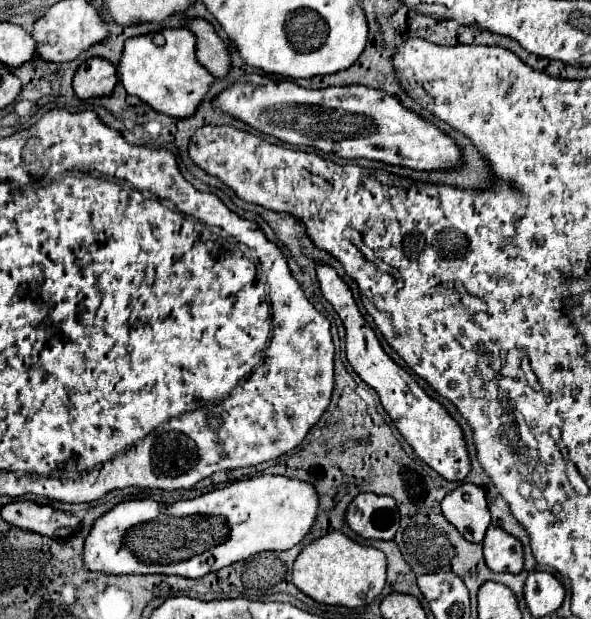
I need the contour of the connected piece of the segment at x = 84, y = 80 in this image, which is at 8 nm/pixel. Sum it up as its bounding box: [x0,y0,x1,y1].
[74,58,116,100]

